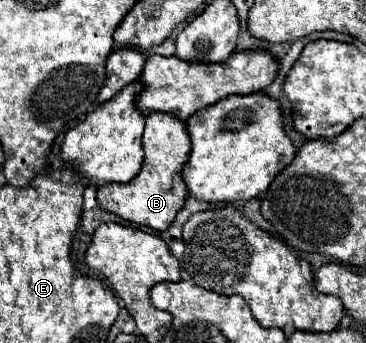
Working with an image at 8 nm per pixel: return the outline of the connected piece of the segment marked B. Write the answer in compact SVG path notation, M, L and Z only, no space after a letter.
M149 113L143 135L143 149L145 149L145 161L139 175L125 185L109 183L105 187L99 187L97 203L101 209L115 213L129 223L165 231L173 223L177 211L185 205L185 199L189 197L181 175L183 163L187 163L191 153L191 141L185 121L167 113Z

